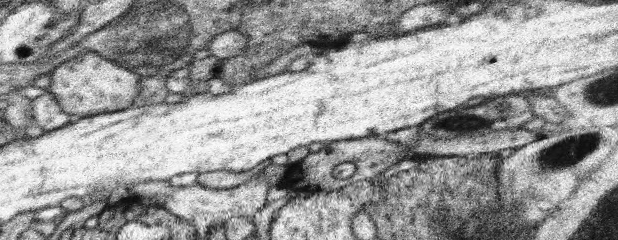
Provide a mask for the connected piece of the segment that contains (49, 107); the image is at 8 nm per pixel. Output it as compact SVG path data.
M46 93L32 102L33 120L45 131L51 132L77 121L74 115L64 113L51 93Z

